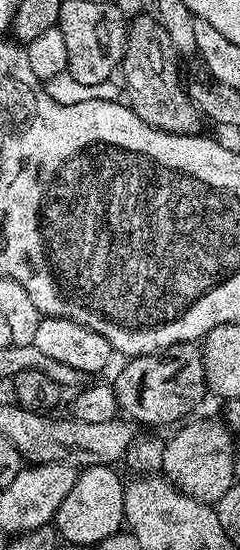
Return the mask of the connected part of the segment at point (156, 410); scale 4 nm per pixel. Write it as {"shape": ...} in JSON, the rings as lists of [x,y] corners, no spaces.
{"shape":[[[192,342],[172,346],[160,354],[141,354],[137,358],[129,358],[126,363],[118,372],[117,382],[112,383],[112,388],[117,393],[118,411],[134,423],[172,427],[188,419],[194,413],[192,410],[207,398],[201,351]]]}

